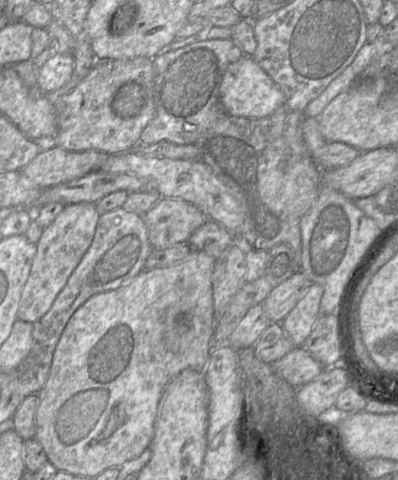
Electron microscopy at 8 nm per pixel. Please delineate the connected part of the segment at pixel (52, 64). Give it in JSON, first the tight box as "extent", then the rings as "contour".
{"extent":[38,53,74,94],"contour":[[[53,53],[38,72],[38,85],[42,94],[63,87],[71,78],[74,69],[72,53]]]}

